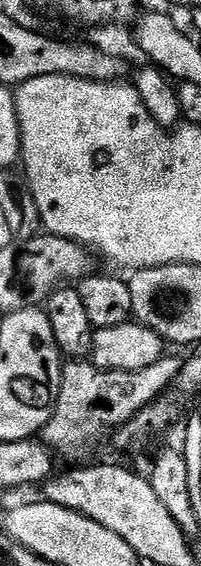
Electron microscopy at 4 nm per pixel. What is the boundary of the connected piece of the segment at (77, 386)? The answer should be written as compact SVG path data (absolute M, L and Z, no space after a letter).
M166 354L159 362L147 366L143 370L130 372L105 372L91 362L81 358L73 358L64 363L61 370L61 385L57 395L57 404L49 421L41 429L39 436L44 444L65 452L69 460L76 456L85 456L92 444L114 435L117 429L124 426L158 399L181 375L182 357Z

